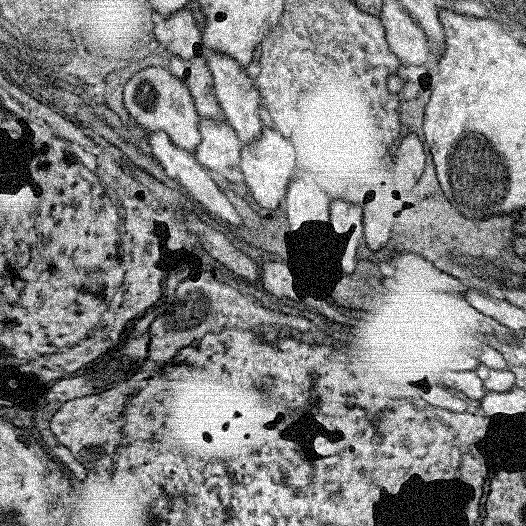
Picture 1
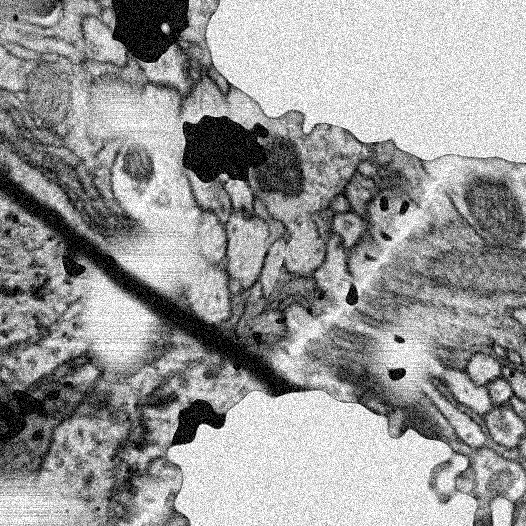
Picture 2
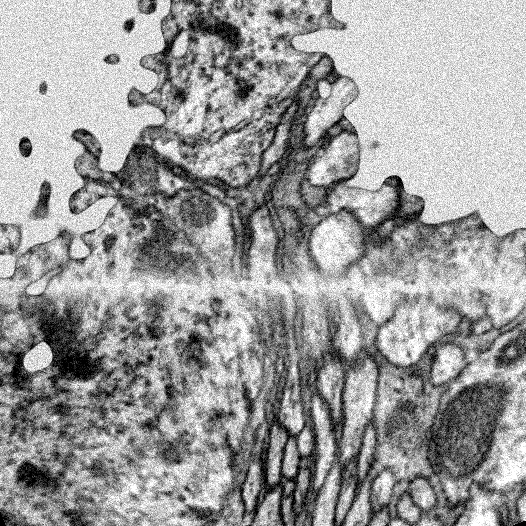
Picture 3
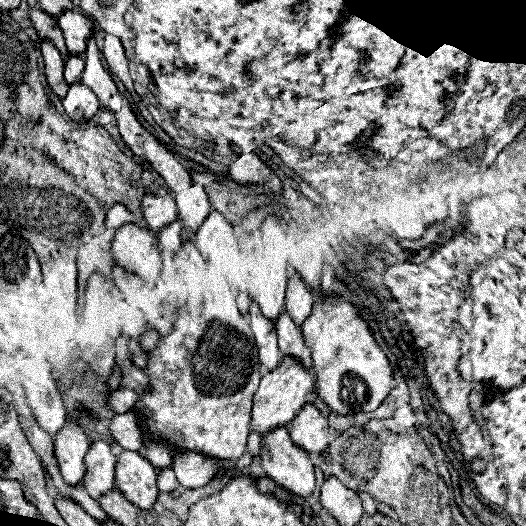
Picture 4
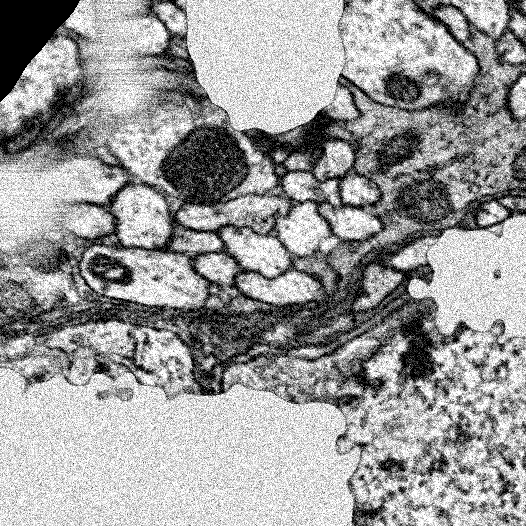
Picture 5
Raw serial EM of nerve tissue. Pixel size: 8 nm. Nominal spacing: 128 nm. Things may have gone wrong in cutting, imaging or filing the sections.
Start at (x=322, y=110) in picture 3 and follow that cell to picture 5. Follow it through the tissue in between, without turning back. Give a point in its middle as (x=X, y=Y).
(x=296, y=287)

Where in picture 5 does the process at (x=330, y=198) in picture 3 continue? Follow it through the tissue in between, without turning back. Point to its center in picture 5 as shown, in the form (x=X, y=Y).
(x=268, y=254)

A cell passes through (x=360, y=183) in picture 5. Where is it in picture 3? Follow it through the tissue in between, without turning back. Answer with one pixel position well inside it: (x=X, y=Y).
(x=404, y=340)

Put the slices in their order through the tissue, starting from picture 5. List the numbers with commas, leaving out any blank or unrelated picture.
5, 4, 2, 1, 3

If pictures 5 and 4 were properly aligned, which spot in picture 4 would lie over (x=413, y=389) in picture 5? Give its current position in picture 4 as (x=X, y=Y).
(x=286, y=96)

